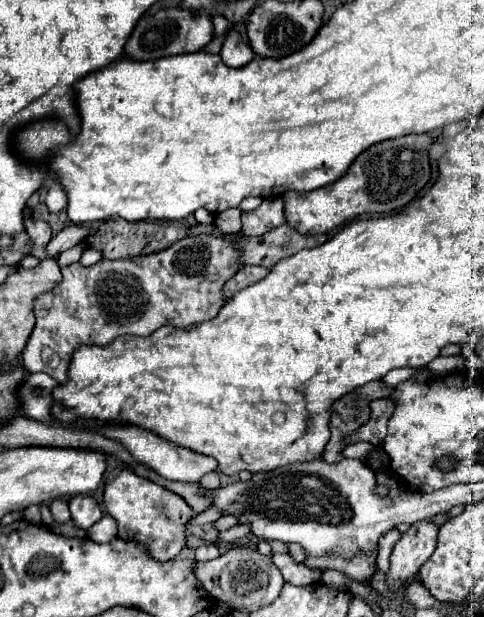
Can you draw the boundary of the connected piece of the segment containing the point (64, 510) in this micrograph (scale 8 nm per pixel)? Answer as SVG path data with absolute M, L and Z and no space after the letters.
M60 498L60 500L52 500L50 510L52 510L52 514L54 514L54 518L56 518L58 522L66 522L66 520L70 520L68 502L66 502L64 498Z

